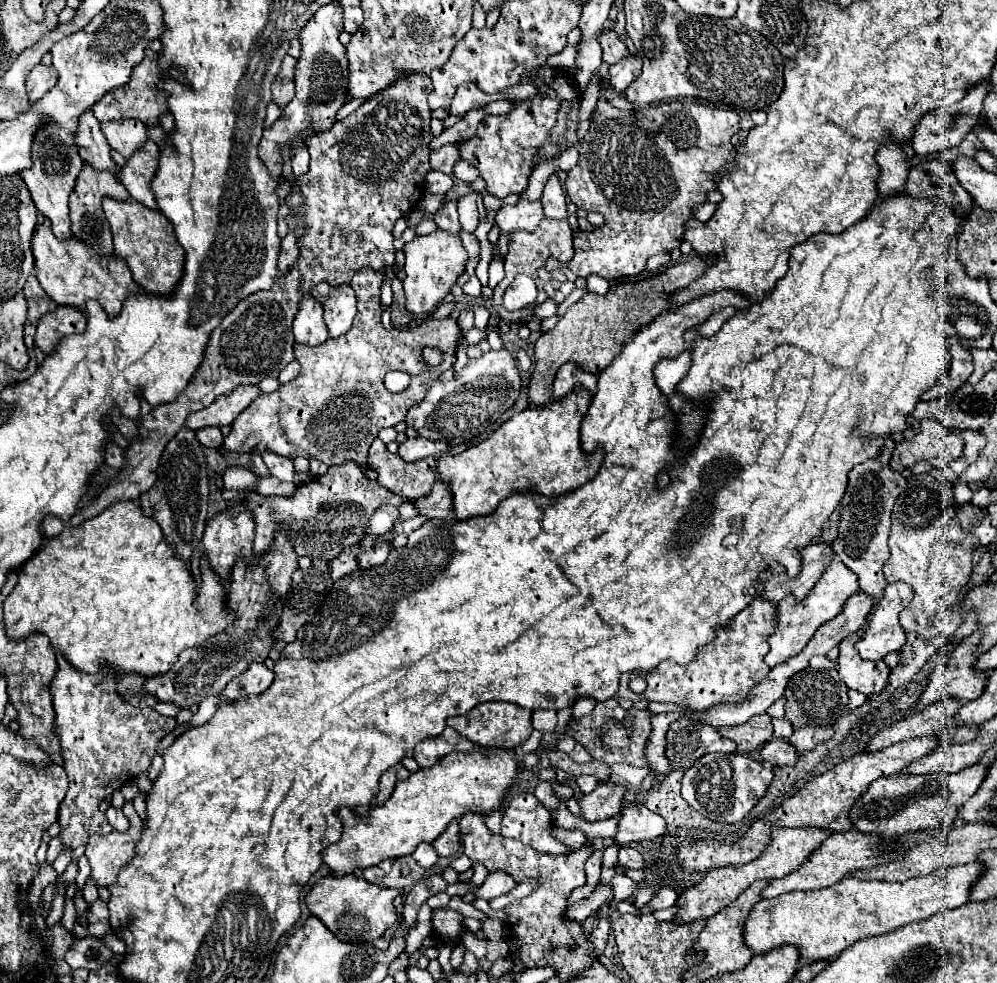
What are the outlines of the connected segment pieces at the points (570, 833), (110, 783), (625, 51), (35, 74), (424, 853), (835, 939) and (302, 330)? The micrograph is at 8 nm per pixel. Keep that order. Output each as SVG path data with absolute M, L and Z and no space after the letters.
M553 826L553 836L573 852L579 850L587 842L587 836L581 830L565 830L559 826Z
M57 654L57 662L59 670L53 678L51 698L55 706L55 734L61 742L59 754L69 776L69 790L59 806L59 838L65 850L75 850L87 842L91 830L101 836L113 832L105 814L99 810L101 800L151 766L157 744L175 730L177 722L175 718L157 714L153 708L125 704L117 694L113 670L81 674L73 670L61 654Z
M615 32L601 36L601 48L603 48L603 62L617 64L619 60L629 56L629 48L617 38Z
M39 62L29 72L29 76L27 76L27 94L29 94L29 100L31 102L39 100L55 84L57 84L57 70L55 70L55 66L45 66L45 64Z
M419 844L413 852L413 858L415 862L421 866L421 868L431 868L435 862L437 862L437 852L433 850L431 844Z
M971 862L965 866L937 868L927 876L905 882L843 878L823 890L785 892L753 906L743 928L743 938L753 954L767 954L785 944L793 944L801 960L829 962L857 940L889 934L905 924L927 920L941 910L963 906L969 900L969 886L977 880L979 872L981 864Z
M307 296L301 300L299 312L293 322L293 334L295 334L295 342L307 346L317 346L329 338L323 322L323 304L317 298Z

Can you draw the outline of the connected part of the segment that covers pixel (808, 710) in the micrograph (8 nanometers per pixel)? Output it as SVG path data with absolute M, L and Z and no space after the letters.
M805 668L797 672L787 688L785 688L787 704L785 704L785 718L789 718L795 728L803 722L807 724L819 724L819 726L833 726L847 710L847 686L841 680L839 672L835 668L831 670L815 670L815 668Z

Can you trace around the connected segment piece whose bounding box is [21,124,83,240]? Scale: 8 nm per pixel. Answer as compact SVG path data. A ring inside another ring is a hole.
M47 124L47 128L41 128L37 136L33 136L33 164L31 168L23 170L21 176L25 184L31 190L31 198L45 218L51 220L53 232L57 238L69 238L71 236L71 222L69 222L69 208L67 198L75 186L77 174L83 168L83 160L79 156L79 148L75 144L75 134L57 124Z

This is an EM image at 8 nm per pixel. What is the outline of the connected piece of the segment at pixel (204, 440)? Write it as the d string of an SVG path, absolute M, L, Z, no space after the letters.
M203 428L197 430L197 440L207 448L219 448L223 442L223 432L221 428Z

